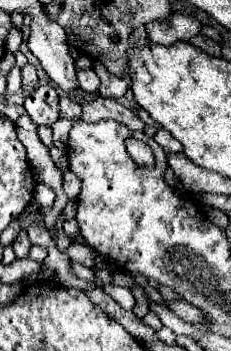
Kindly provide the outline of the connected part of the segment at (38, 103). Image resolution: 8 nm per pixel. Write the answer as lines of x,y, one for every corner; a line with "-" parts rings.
39,86
25,98
25,110
37,126
51,126
59,120
59,96
53,86

